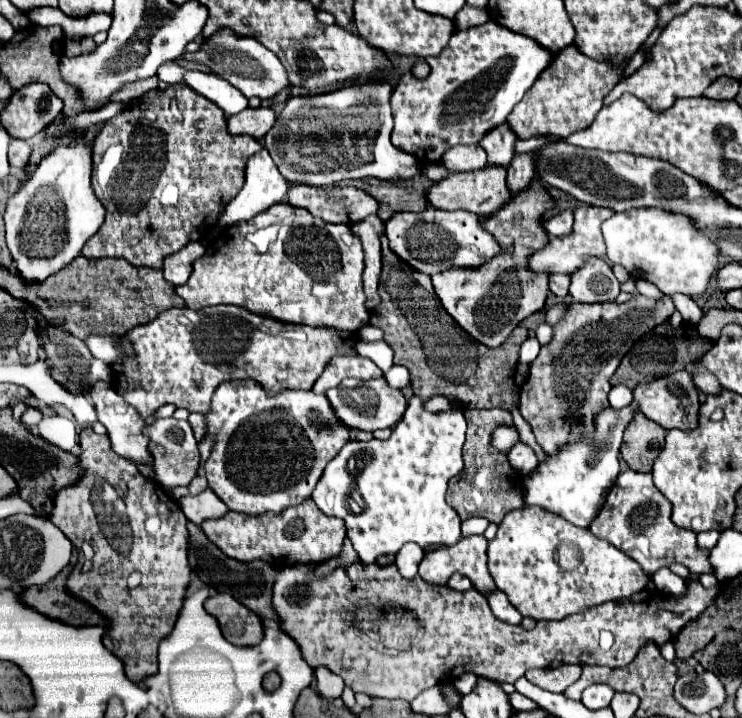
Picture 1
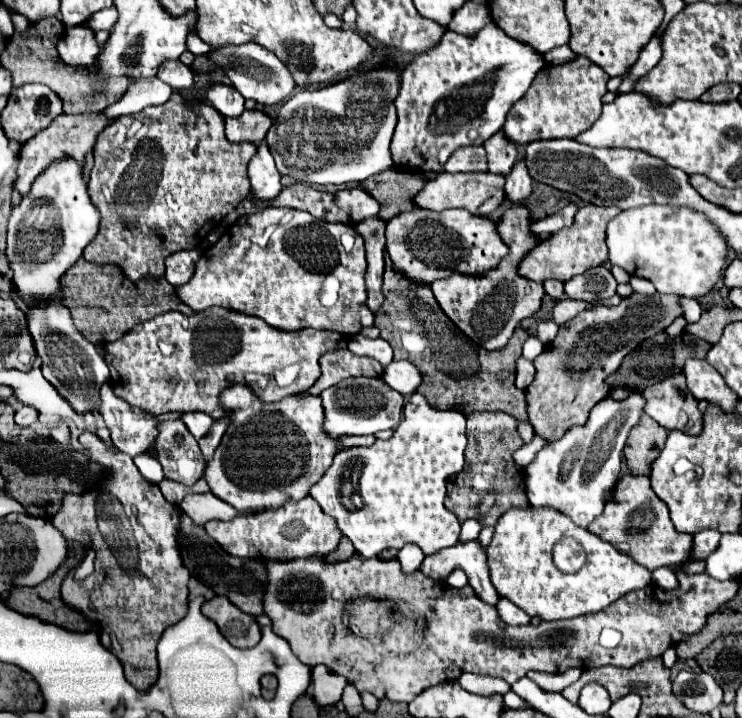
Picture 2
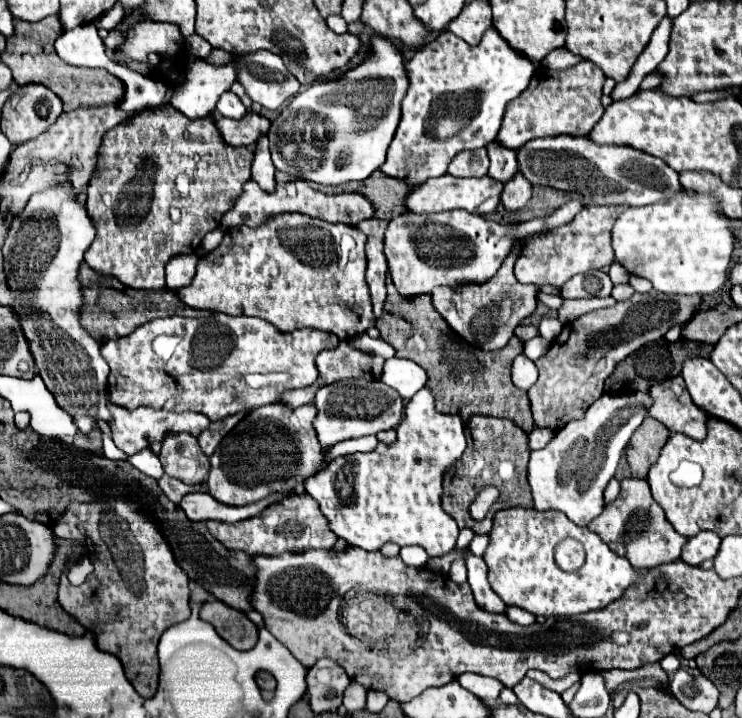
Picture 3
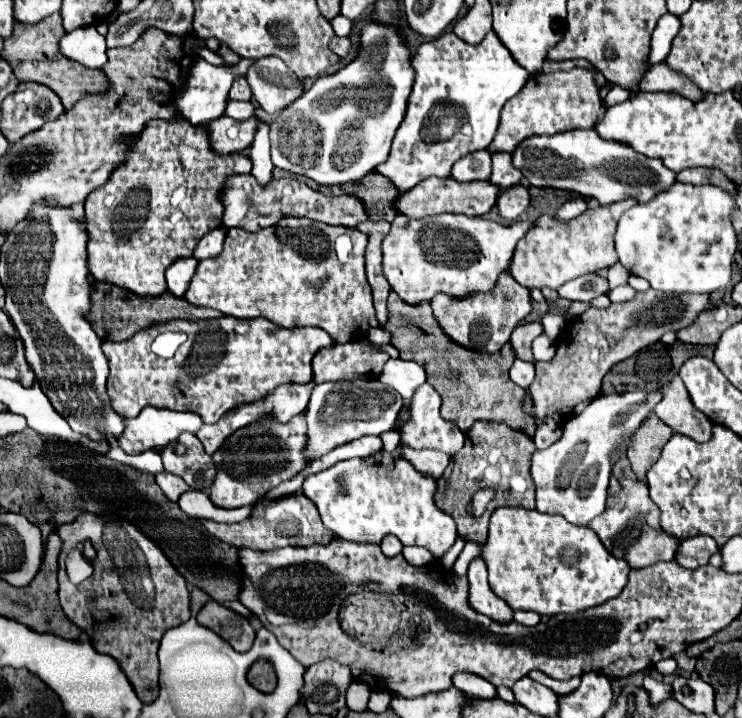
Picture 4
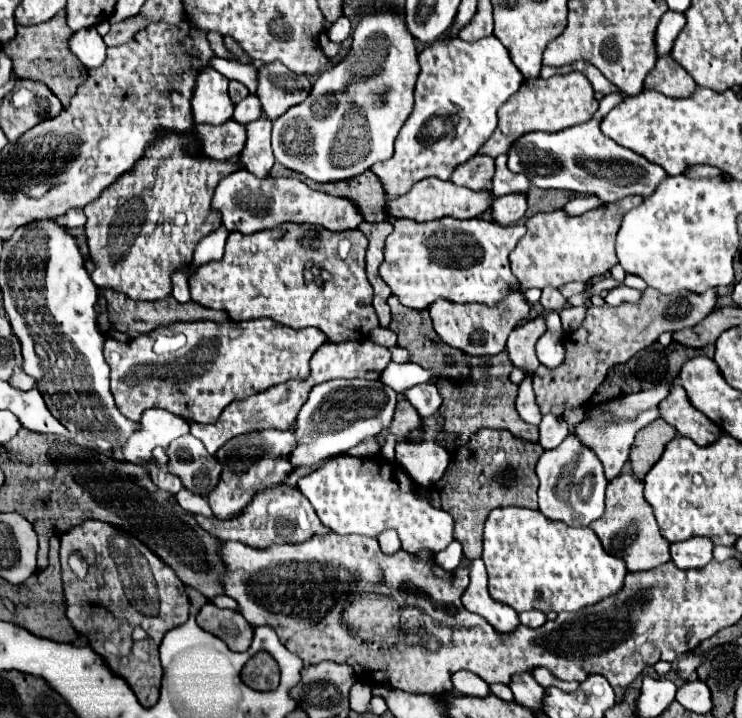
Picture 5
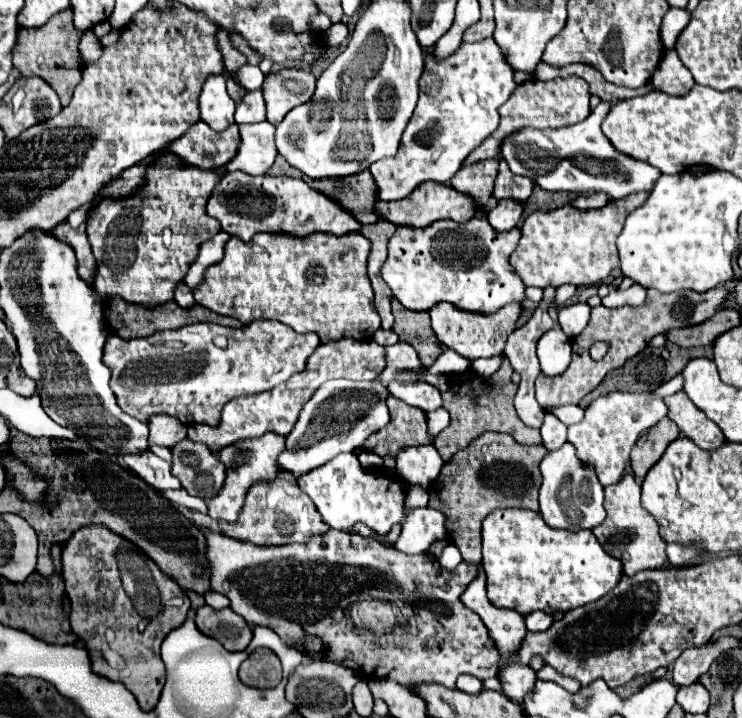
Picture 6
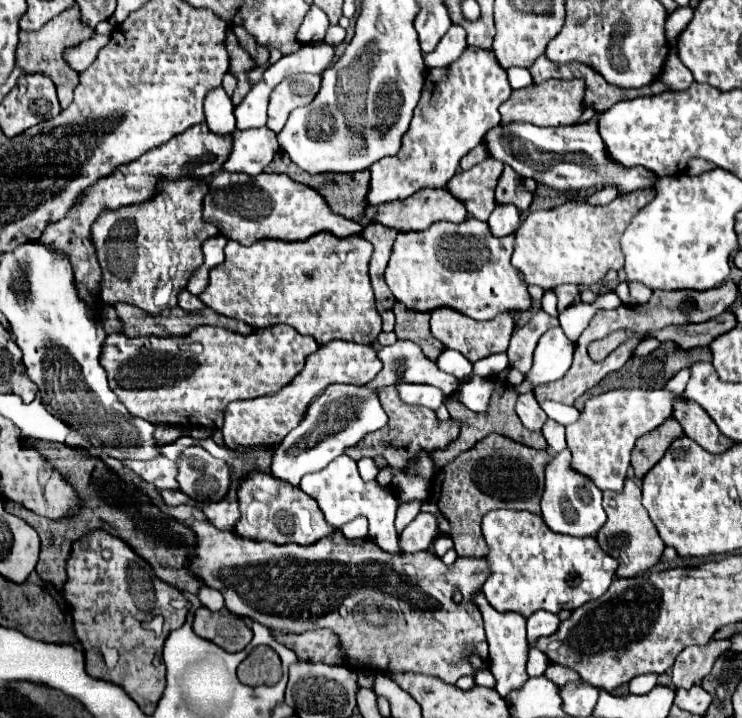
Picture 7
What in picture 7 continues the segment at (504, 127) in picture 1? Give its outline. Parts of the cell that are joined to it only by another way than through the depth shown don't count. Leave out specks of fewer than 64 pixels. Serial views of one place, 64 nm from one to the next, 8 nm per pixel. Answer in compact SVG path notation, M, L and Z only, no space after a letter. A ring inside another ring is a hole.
M504 166L502 176L496 186L496 202L498 204L514 204L518 210L526 210L532 202L536 190L534 180L526 180L518 176L510 166Z

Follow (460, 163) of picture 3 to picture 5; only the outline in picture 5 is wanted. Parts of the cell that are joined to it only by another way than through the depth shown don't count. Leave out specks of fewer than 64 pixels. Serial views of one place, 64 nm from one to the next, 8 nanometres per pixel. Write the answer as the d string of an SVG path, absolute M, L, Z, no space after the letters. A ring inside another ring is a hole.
M476 154L470 160L466 160L466 164L458 166L450 180L458 186L482 190L482 188L490 188L492 176L494 176L494 158Z

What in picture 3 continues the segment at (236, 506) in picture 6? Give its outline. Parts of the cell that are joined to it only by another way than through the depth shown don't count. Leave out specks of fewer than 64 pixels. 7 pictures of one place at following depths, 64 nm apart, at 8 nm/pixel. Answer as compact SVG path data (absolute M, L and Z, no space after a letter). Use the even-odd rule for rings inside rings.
M276 402L250 410L246 418L228 432L210 458L210 494L224 504L246 506L274 494L284 498L302 490L308 476L326 468L326 452L322 452L312 426L316 414L314 402L308 402L302 408L286 408L286 404Z

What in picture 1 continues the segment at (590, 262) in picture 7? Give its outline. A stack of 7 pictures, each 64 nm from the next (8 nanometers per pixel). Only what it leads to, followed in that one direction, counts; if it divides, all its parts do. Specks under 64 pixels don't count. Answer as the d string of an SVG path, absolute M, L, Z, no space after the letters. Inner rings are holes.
M580 206L574 210L574 232L570 236L564 238L552 238L546 248L538 250L532 258L530 258L530 268L534 272L564 272L564 274L572 274L576 272L586 256L598 256L602 258L606 254L606 246L604 246L604 238L600 232L600 224L610 218L614 212L608 208L598 208L598 206Z

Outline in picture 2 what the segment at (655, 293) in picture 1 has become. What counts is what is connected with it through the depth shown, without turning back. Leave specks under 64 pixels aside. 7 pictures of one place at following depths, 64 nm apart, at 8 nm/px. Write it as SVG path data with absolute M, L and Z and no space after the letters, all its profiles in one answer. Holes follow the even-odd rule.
M632 276L630 278L630 286L634 288L634 292L640 292L640 294L654 294L656 290L654 290L654 284L652 282L648 282L648 280L644 280L644 278L638 278L638 276Z

